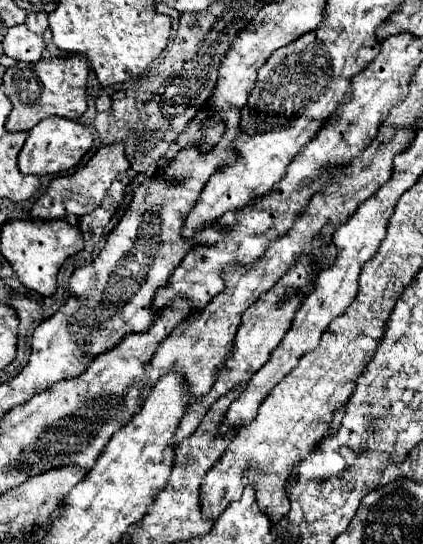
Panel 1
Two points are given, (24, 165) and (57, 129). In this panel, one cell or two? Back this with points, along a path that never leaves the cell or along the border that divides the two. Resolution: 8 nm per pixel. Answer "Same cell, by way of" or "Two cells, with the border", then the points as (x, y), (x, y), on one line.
Same cell, by way of (29, 143)

